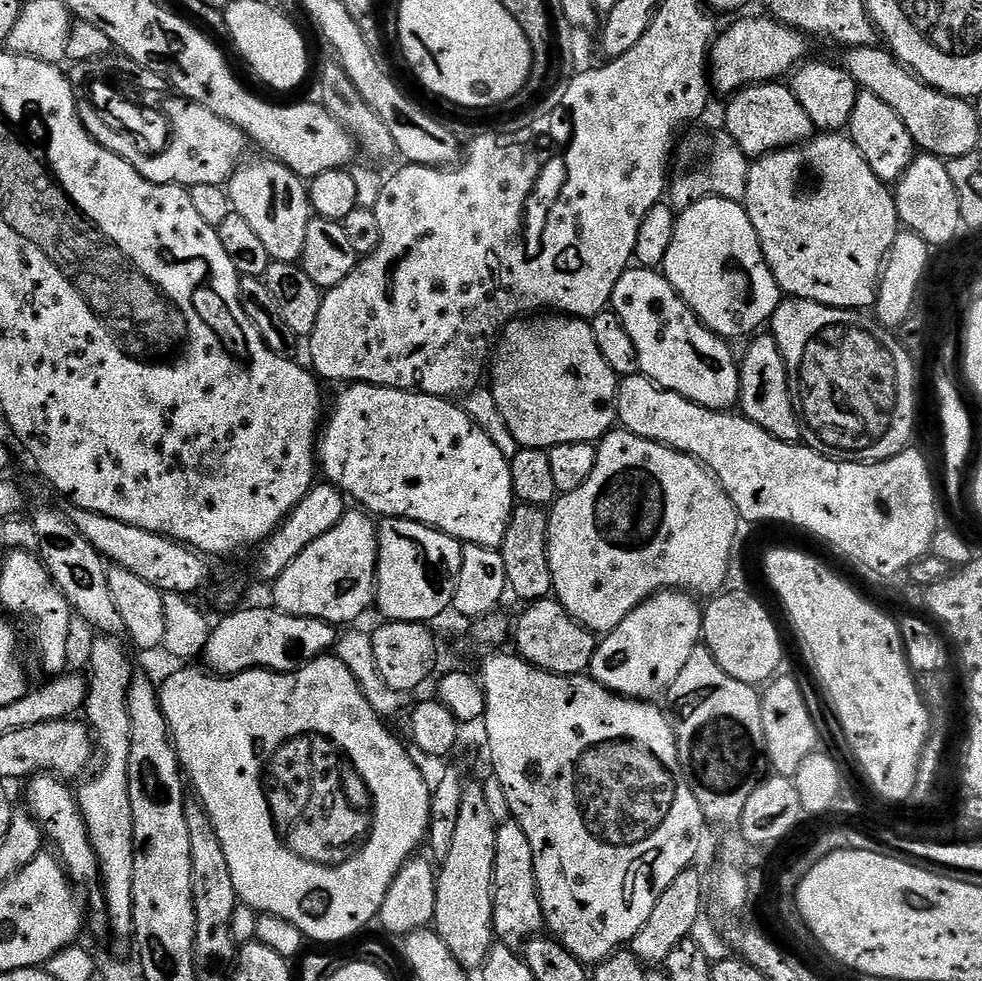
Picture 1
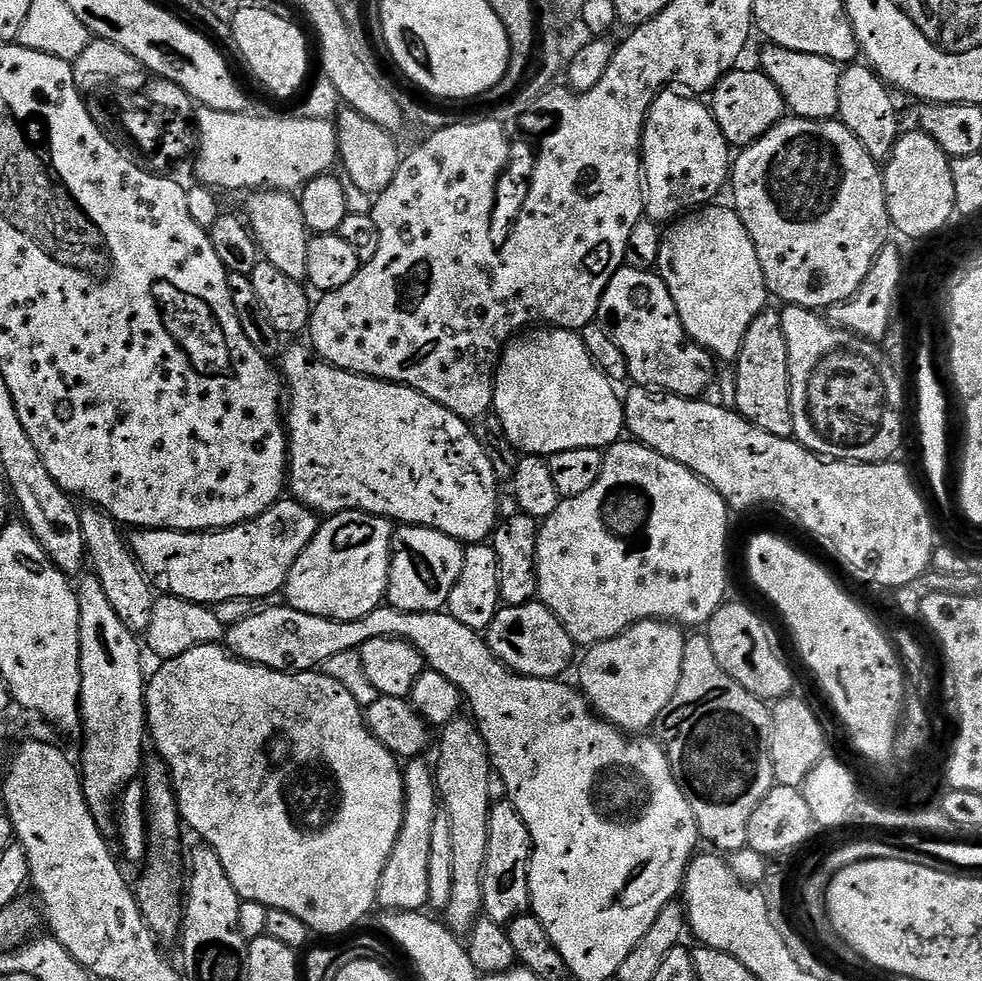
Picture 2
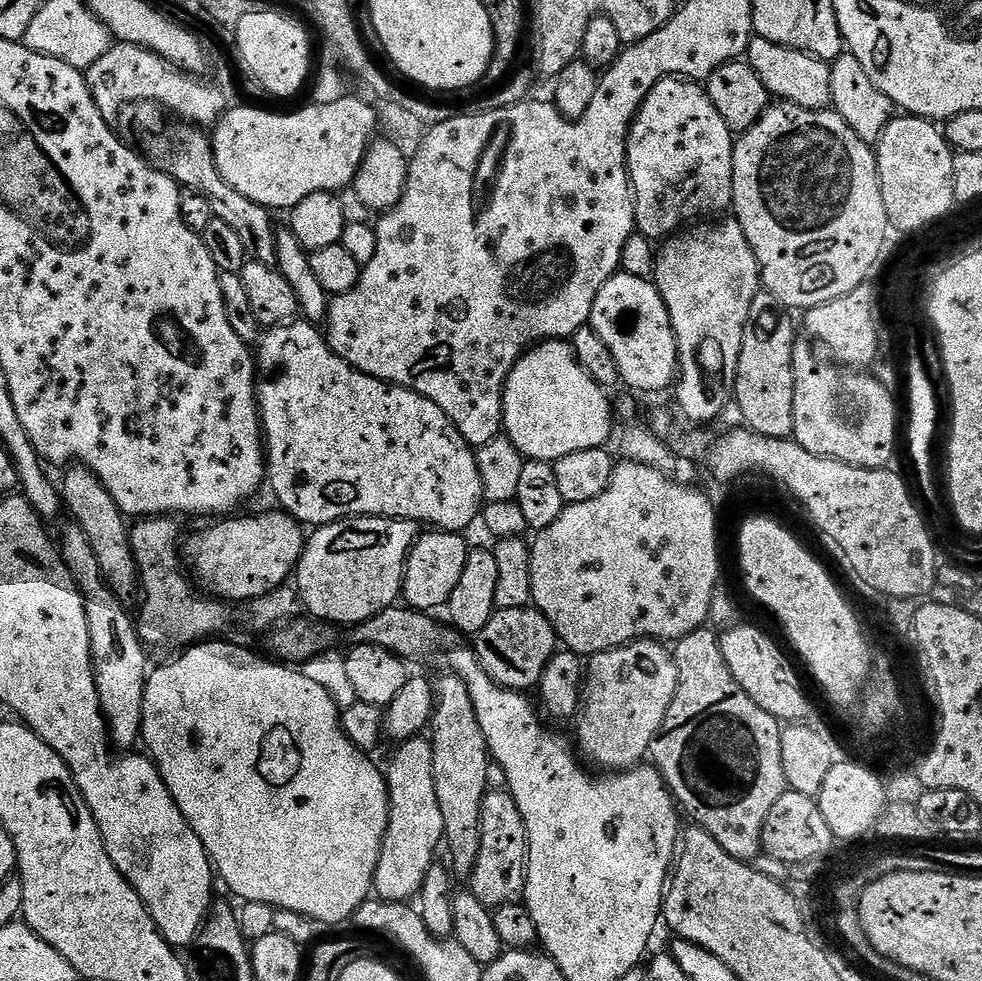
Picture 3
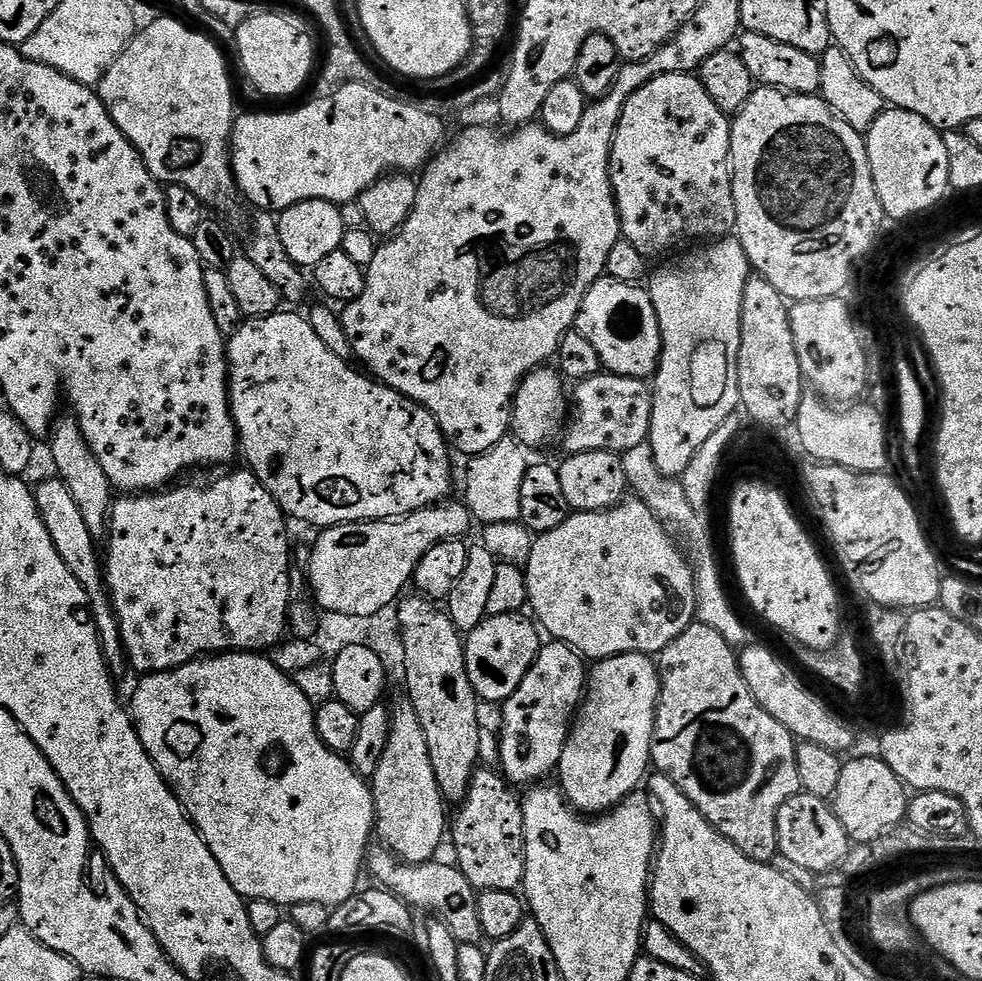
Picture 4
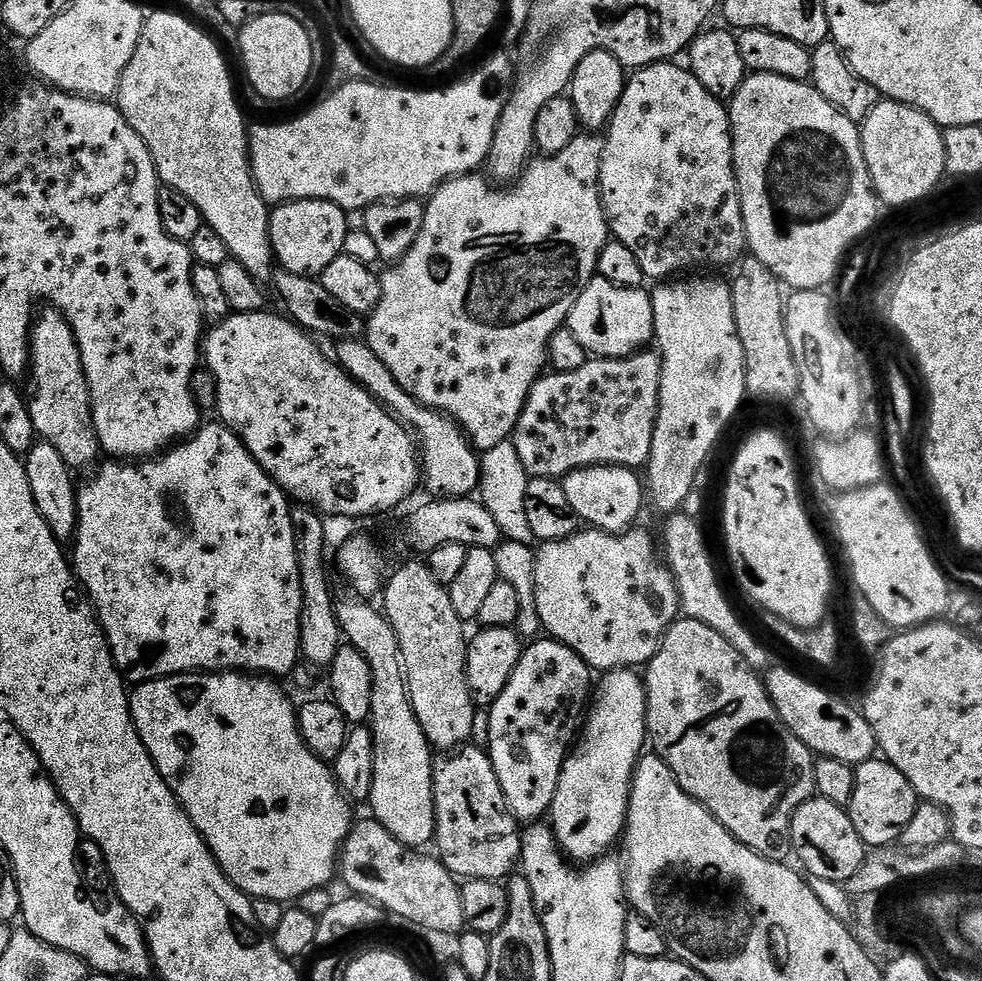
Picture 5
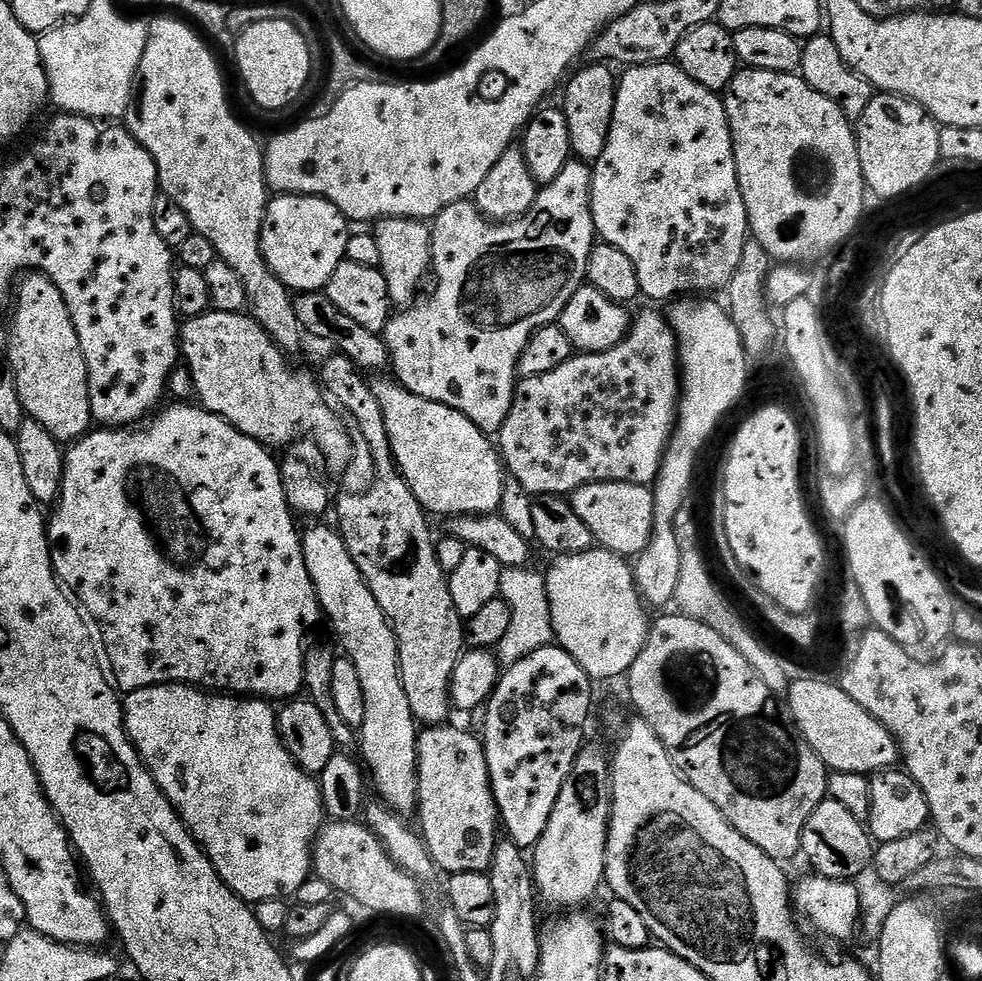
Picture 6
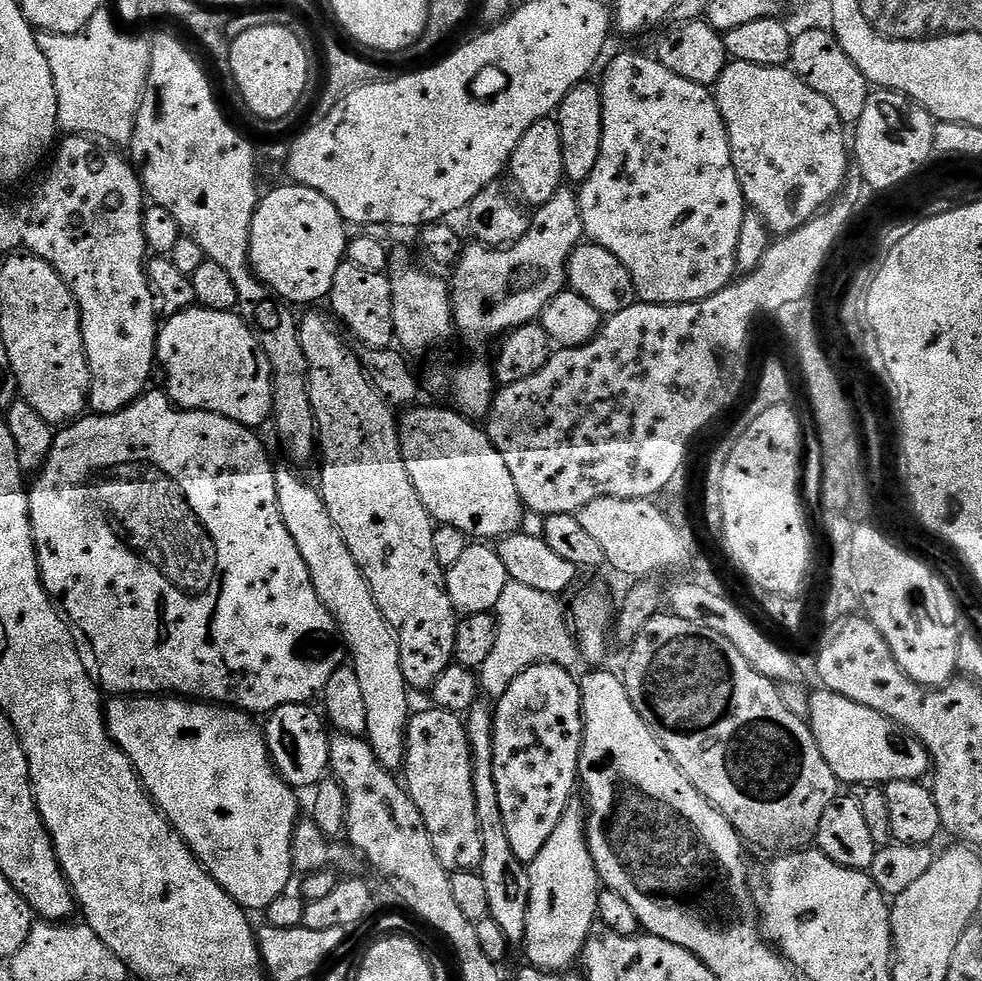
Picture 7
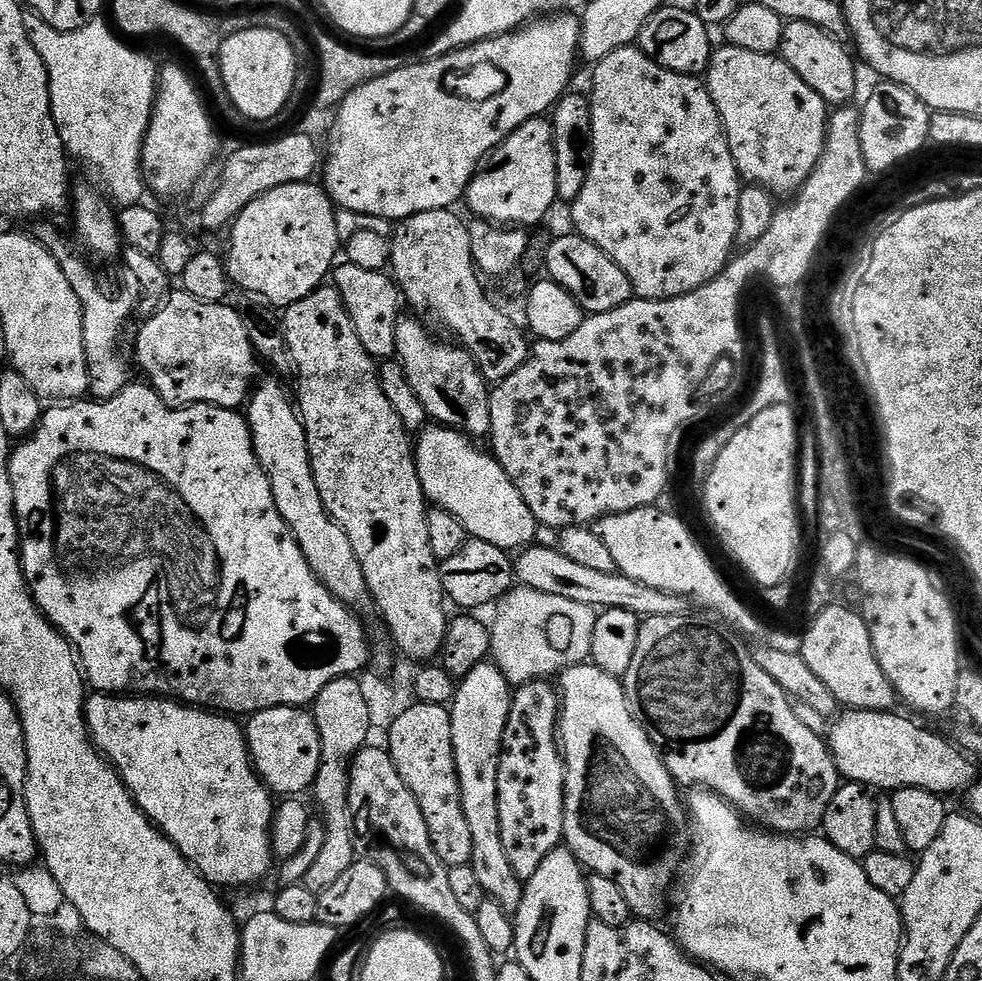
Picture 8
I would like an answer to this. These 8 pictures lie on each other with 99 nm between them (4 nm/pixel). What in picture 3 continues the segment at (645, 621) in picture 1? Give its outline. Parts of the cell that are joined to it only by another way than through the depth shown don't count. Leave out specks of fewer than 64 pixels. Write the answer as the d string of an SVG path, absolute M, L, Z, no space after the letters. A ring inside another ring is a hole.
M634 640L621 648L611 648L600 652L587 661L586 671L582 676L582 695L575 717L576 736L574 744L579 755L589 765L597 764L600 770L627 770L635 768L640 760L649 755L650 742L659 732L666 718L666 710L674 698L674 690L678 682L678 670L671 651L668 652L658 640Z

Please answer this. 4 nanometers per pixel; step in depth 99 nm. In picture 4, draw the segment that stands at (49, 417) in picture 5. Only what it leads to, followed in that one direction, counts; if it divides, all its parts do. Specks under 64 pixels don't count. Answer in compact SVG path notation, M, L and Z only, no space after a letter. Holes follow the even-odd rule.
M61 415L50 432L52 460L56 463L55 475L62 482L66 482L66 490L70 490L70 495L74 497L74 502L90 534L100 538L105 535L108 518L112 515L114 489L112 483L106 478L106 470L102 470L98 458L94 458L94 450L90 450L90 442L86 442L75 415L67 415L64 417Z

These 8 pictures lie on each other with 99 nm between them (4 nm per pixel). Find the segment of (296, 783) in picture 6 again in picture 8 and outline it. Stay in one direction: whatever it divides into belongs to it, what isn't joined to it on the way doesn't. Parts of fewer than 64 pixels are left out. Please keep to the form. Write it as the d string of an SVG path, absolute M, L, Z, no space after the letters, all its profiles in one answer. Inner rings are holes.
M92 694L86 700L86 719L92 743L116 769L137 806L209 884L221 889L240 888L243 884L258 883L267 874L268 867L274 864L274 796L252 766L245 729L241 725L239 728L231 715L217 714L171 698Z

